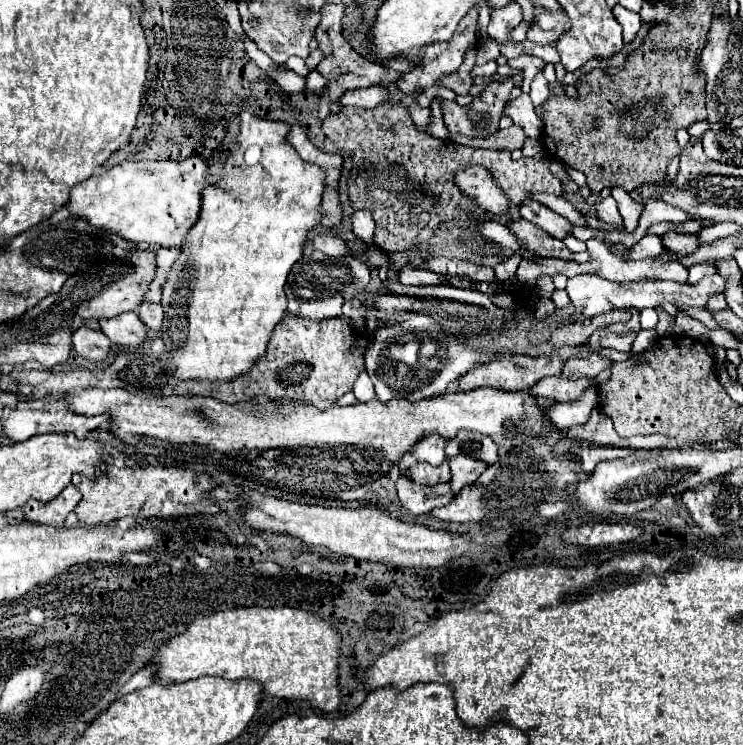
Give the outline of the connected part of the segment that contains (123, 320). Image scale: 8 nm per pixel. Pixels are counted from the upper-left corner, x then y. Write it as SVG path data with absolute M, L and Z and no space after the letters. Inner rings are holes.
M136 312L120 314L116 318L98 320L102 332L118 346L138 346L146 340L146 326Z

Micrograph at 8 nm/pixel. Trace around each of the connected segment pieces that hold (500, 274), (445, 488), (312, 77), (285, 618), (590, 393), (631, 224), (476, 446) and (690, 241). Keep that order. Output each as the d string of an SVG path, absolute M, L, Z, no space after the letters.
M516 252L510 259L499 263L495 268L495 276L499 282L505 282L515 276L517 267L522 259L520 252Z
M404 470L404 472L400 472L400 478L396 480L398 498L400 498L402 506L416 516L428 514L434 508L442 508L454 498L450 484L420 486L420 484L414 484L412 480L408 480L406 476L408 476L408 472Z
M312 70L310 74L308 74L308 78L306 78L306 84L308 84L308 90L312 90L312 92L320 92L324 86L326 86L327 80L318 72L318 70Z
M248 606L232 608L226 612L216 612L212 616L196 618L190 628L158 650L154 662L158 664L158 682L188 682L200 676L220 676L226 680L258 680L264 686L266 696L286 698L286 700L310 700L312 706L322 712L334 712L340 706L340 686L338 686L338 666L340 666L340 634L330 622L322 620L318 614L287 606Z
M586 388L582 398L570 404L550 404L538 400L538 406L546 408L546 416L550 422L560 428L560 430L570 430L574 426L582 426L590 420L592 408L598 406L598 390L596 388Z
M610 186L610 196L618 202L618 210L622 214L626 231L634 231L638 226L640 214L642 214L642 206L638 202L632 202L628 192L624 192L624 188L620 186Z
M460 430L446 444L446 456L456 456L456 454L468 454L468 456L494 464L498 458L498 448L490 436L470 432L470 430Z
M666 232L662 234L662 246L664 250L676 254L676 256L690 256L698 250L698 240L692 234L678 234L678 232Z

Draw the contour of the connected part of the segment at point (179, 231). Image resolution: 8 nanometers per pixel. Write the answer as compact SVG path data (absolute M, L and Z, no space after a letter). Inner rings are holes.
M192 156L184 162L122 162L110 168L106 174L92 176L86 182L74 186L66 208L72 216L86 220L96 230L122 236L130 242L180 248L186 238L184 234L190 230L190 226L196 222L196 216L200 214L200 190L206 186L206 174L208 166L198 156Z

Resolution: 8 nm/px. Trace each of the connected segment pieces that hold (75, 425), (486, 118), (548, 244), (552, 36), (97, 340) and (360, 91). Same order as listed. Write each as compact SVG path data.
M32 398L32 400L22 400L18 402L16 408L4 408L2 414L2 426L8 434L8 438L12 438L14 442L22 442L28 440L36 434L50 434L50 432L58 432L58 434L76 434L76 438L84 438L88 432L96 430L104 420L108 420L108 412L100 414L100 416L84 416L78 412L70 412L68 404L64 400L48 400L48 398Z
M512 80L490 82L478 96L472 98L468 106L458 106L456 102L442 100L444 124L451 132L458 132L470 138L486 138L498 130L498 120L510 92L514 88Z
M522 218L510 220L508 228L518 238L518 242L524 248L528 248L528 252L532 252L536 256L546 256L546 258L552 256L552 258L563 260L566 259L566 256L576 256L576 254L564 246L562 240L552 238L550 234L546 234L544 230L540 230L538 226L534 226L528 220L522 220Z
M536 8L532 26L528 30L528 40L536 42L536 44L550 44L550 42L556 42L556 38L560 38L560 34L564 34L564 30L568 30L568 16L564 14L564 10L538 12L538 8Z
M80 326L72 334L72 346L82 358L88 358L92 362L102 362L108 356L112 342L100 330Z
M368 86L368 88L356 88L346 90L340 96L342 106L360 106L360 108L374 108L380 102L388 100L388 90L384 86Z

